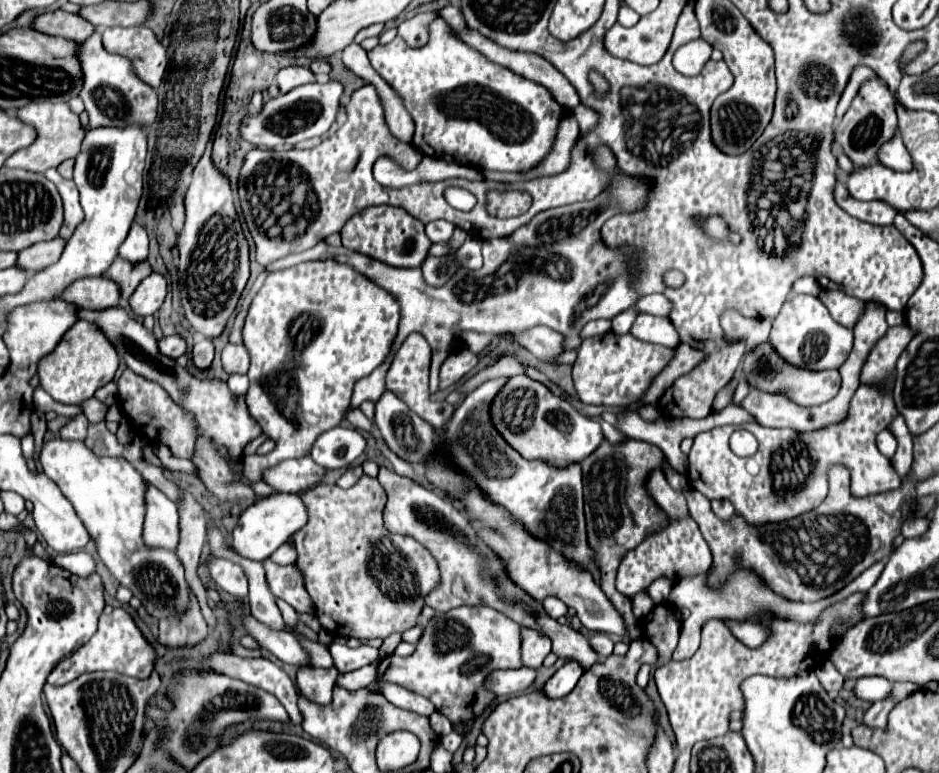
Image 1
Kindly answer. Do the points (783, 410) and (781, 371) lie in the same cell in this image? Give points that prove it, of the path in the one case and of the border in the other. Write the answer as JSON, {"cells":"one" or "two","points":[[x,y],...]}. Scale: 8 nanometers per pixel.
{"cells":"two","points":[[755,389],[769,395],[786,397],[789,401],[792,401],[792,404],[797,404],[804,408],[811,407]]}

